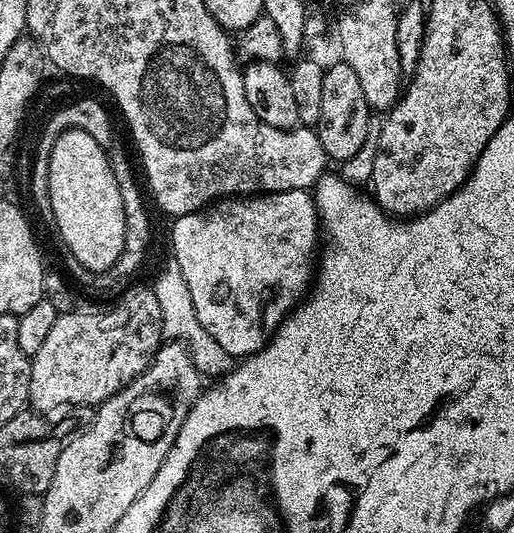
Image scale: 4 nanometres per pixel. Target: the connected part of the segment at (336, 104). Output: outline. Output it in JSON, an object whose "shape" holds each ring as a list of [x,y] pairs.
{"shape":[[[341,59],[335,60],[335,65],[325,66],[324,88],[322,89],[322,109],[320,123],[316,132],[324,147],[327,158],[331,162],[341,163],[352,159],[360,147],[364,147],[364,139],[372,127],[372,110],[364,99],[364,90],[360,87],[360,79],[352,67]]]}

